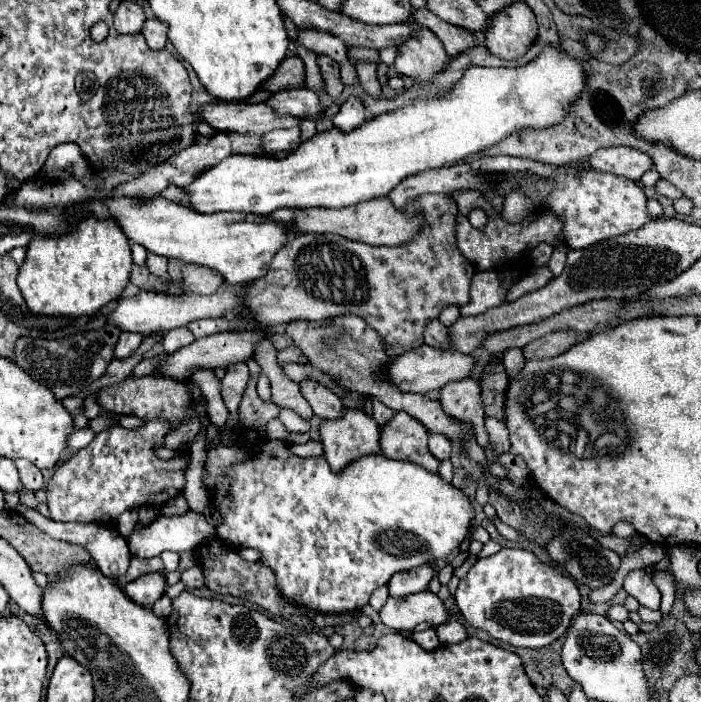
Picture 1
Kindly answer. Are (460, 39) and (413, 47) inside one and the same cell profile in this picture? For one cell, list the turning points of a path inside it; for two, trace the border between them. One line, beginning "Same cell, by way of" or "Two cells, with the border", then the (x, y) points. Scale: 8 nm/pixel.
Two cells, with the border (412, 18), (416, 22), (427, 26), (438, 37), (449, 57)

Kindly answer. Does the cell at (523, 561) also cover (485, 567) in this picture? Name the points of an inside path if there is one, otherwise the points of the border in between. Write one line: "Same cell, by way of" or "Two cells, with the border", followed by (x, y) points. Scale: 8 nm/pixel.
Same cell, by way of (510, 552)

